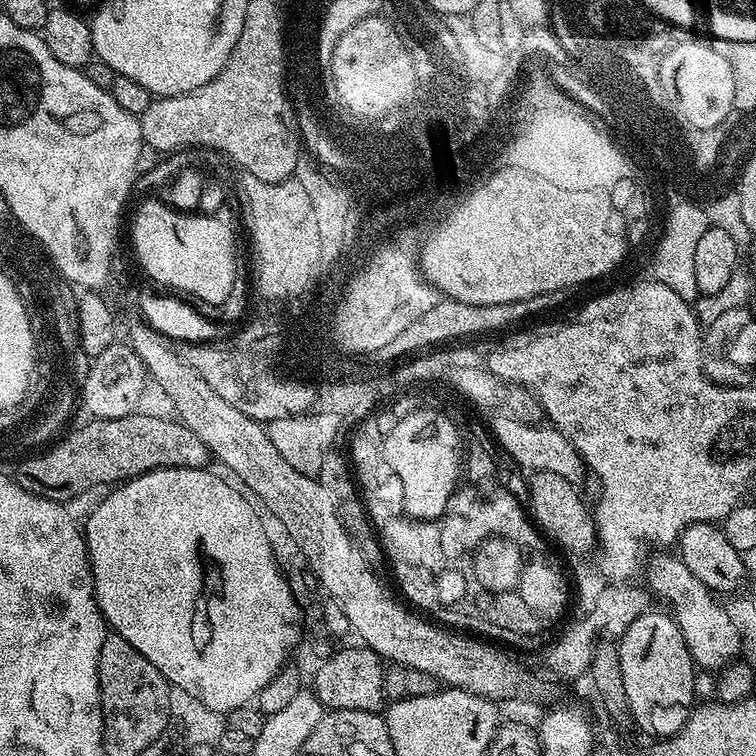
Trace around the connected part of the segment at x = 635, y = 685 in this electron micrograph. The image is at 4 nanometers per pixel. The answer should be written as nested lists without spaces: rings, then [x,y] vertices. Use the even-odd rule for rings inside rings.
[[[645,611],[643,616],[638,616],[634,622],[630,622],[623,636],[619,637],[618,647],[622,686],[626,686],[626,698],[630,702],[635,727],[649,732],[652,738],[673,736],[684,725],[685,717],[656,716],[656,712],[662,711],[663,708],[691,709],[698,674],[675,619],[668,614],[663,616],[660,612]]]

